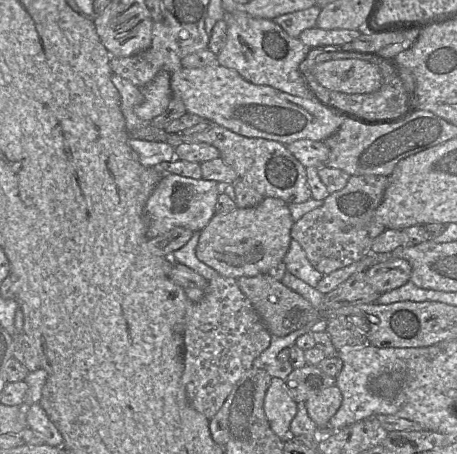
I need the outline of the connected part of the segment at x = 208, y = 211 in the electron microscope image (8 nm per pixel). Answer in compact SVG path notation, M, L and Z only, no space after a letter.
M163 174L145 205L146 235L155 238L175 227L201 231L216 214L215 204L222 186L214 180L194 179L177 174Z

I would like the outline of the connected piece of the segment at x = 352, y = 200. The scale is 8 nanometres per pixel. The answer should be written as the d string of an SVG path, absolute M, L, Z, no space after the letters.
M351 176L343 189L330 193L320 207L293 223L291 237L301 245L317 271L328 275L372 253L374 239L386 230L375 220L374 214L383 201L387 185L386 176Z

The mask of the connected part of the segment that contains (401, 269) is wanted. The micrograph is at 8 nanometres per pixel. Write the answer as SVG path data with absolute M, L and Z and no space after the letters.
M396 258L374 265L366 271L366 278L380 294L397 289L410 281L412 267L404 259Z

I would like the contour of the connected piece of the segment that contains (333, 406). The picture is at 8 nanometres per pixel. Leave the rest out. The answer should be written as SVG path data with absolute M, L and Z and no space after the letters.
M335 384L309 398L305 402L305 407L316 426L319 429L325 429L339 410L341 403L342 393Z

